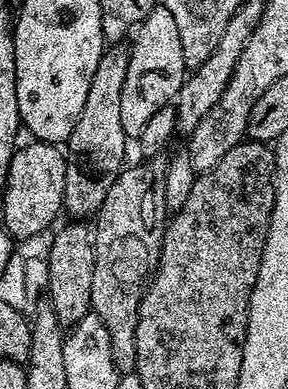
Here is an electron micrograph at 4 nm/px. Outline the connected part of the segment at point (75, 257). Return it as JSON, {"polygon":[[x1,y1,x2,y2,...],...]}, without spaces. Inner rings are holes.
{"polygon":[[86,225,67,226,51,242,51,251,47,254,47,294,51,311,57,316,60,326,76,326,85,315,92,313,93,296,93,260,95,243,93,234]]}

